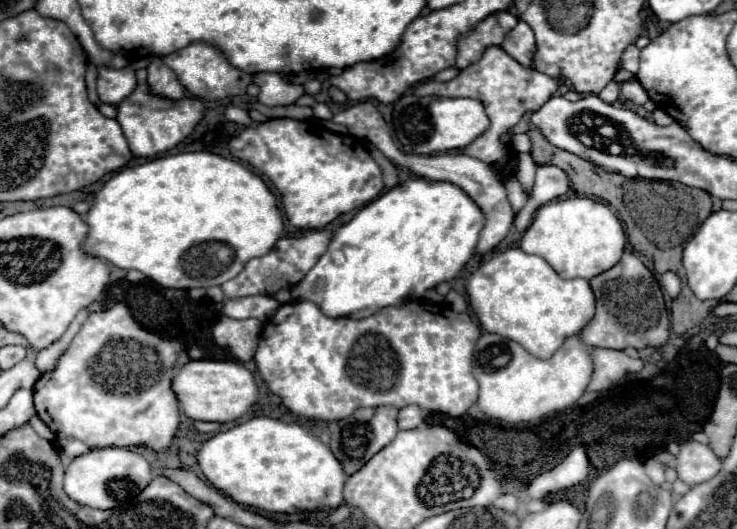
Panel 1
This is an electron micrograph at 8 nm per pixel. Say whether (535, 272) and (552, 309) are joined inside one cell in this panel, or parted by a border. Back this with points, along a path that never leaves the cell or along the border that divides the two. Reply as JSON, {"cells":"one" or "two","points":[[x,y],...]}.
{"cells":"one","points":[[545,290]]}

